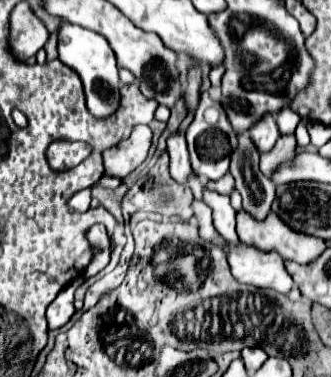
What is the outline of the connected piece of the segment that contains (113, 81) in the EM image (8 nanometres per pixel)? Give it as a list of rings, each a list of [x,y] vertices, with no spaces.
[[[62,23],[60,35],[58,35],[58,53],[60,53],[60,61],[80,75],[84,83],[88,111],[96,119],[104,119],[115,113],[119,107],[118,93],[122,83],[118,77],[116,56],[110,49],[108,41],[90,29],[82,29],[80,25]]]

